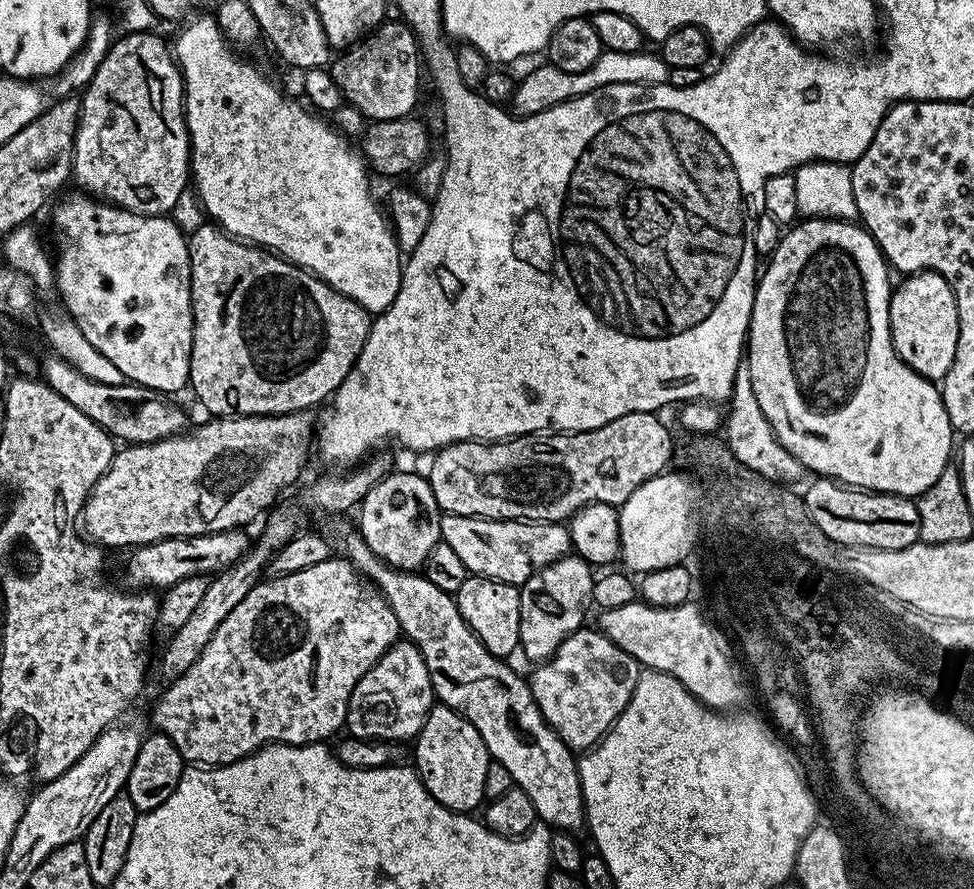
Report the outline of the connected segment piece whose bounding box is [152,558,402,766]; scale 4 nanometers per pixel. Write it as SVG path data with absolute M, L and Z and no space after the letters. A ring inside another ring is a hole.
M329 558L314 566L306 566L306 570L298 570L294 574L261 579L250 590L250 594L246 594L246 598L242 598L242 602L238 602L238 606L234 606L234 610L230 610L230 614L226 614L226 622L222 622L222 626L218 626L218 630L214 630L214 638L210 638L210 642L206 646L206 650L202 650L198 662L194 662L194 666L190 666L190 670L186 670L186 674L182 674L177 680L173 680L167 685L168 689L161 694L160 701L157 702L156 709L152 712L152 720L156 723L155 731L163 732L168 736L170 742L174 742L174 746L178 746L185 762L191 762L196 766L232 764L244 756L251 756L265 744L299 746L331 741L331 736L339 728L345 727L348 718L348 703L354 686L358 686L362 674L369 672L376 664L376 660L382 658L385 650L391 644L397 643L401 636L400 623L390 610L390 606L384 601L383 596L377 592L376 585L365 579L361 573L356 571L355 566L343 558Z

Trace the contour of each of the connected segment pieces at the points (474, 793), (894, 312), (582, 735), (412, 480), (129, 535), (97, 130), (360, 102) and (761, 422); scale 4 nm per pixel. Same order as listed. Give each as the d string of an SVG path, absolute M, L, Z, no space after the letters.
M437 703L429 710L420 733L414 737L415 744L416 773L439 804L446 806L451 812L472 814L476 807L479 809L485 803L484 787L490 757L482 742L482 734L474 730L465 716Z
M925 270L913 272L905 275L900 285L892 288L892 297L888 303L888 317L890 318L890 334L892 335L892 345L896 347L896 352L902 358L906 366L910 366L919 376L925 376L927 380L933 382L943 381L944 375L950 370L954 362L954 350L958 350L958 306L954 298L954 290L942 278L942 274Z
M588 626L569 634L558 646L556 655L537 663L533 668L536 669L530 675L530 687L538 710L542 710L545 722L559 734L565 746L576 754L581 754L587 748L588 751L595 749L601 738L612 729L612 723L620 717L622 710L626 710L642 671L641 665L637 664L633 656L626 654L626 650L610 642L603 632L591 632Z
M411 470L389 471L360 501L359 512L360 537L366 542L366 546L370 546L373 554L382 562L386 562L389 568L397 568L403 572L423 569L430 550L434 550L434 546L441 543L442 513L436 506L434 490L430 490L427 479L419 477Z
M305 410L303 412L287 412L281 416L221 416L209 419L207 421L209 424L204 424L201 428L194 429L193 432L188 430L181 435L171 436L168 440L159 440L153 444L134 444L121 447L113 456L112 464L106 470L106 474L100 477L100 481L93 486L91 494L84 501L83 531L87 533L93 543L108 549L124 548L127 544L143 546L154 544L158 540L170 540L182 536L207 536L210 532L230 532L243 529L245 527L243 524L250 523L259 512L261 514L267 513L277 503L276 495L283 488L290 487L299 478L300 471L303 470L304 463L308 460L308 447L311 449L314 444L312 415L311 411Z
M132 30L121 38L113 39L106 58L98 66L94 78L88 87L83 89L79 97L80 121L76 123L76 137L73 142L72 173L74 180L81 184L85 193L99 198L117 208L125 208L140 216L163 216L171 213L171 208L180 200L184 187L190 184L190 165L192 162L192 147L188 141L188 123L184 117L184 78L180 75L180 66L176 63L173 49L160 36L155 36L152 30Z
M385 22L373 28L369 35L341 51L330 64L334 82L338 82L345 101L377 121L402 118L417 111L420 68L422 72L422 49L412 29L403 22Z
M742 358L739 362L728 406L730 410L726 412L724 420L724 441L732 452L733 459L741 467L756 472L768 481L785 486L795 485L794 482L805 475L806 469L778 442L776 435L773 434L773 428L766 421L762 406L758 406L758 398L754 395L753 383L750 379L750 364L746 358Z

